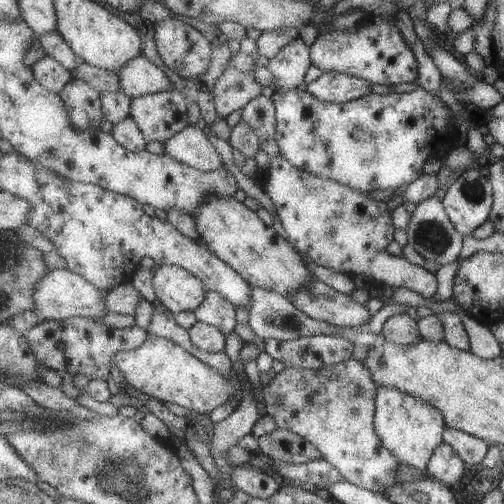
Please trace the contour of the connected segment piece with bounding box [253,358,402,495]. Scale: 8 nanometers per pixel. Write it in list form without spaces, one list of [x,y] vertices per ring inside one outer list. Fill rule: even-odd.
[[[353,358],[339,364],[326,366],[323,370],[285,368],[267,386],[263,386],[261,389],[253,387],[253,396],[255,396],[255,400],[259,396],[262,397],[265,410],[261,412],[273,416],[279,428],[296,432],[303,438],[307,438],[311,444],[315,444],[323,452],[325,459],[336,466],[347,481],[382,495],[385,494],[383,492],[385,488],[391,488],[400,483],[397,472],[402,464],[399,464],[399,459],[394,452],[389,452],[383,446],[383,441],[380,440],[378,432],[375,430],[378,384],[375,384],[372,370],[369,370],[363,361],[359,362]]]

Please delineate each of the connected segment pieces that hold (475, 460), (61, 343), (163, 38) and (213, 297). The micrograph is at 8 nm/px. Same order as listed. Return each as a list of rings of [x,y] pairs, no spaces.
[[[449,426],[446,427],[443,436],[444,442],[451,444],[455,448],[455,452],[458,452],[459,456],[471,466],[482,466],[482,462],[487,458],[487,453],[491,450],[487,440],[459,429],[452,429]]]
[[[87,317],[42,321],[39,323],[39,326],[27,330],[24,334],[27,336],[27,340],[30,341],[35,356],[38,356],[38,361],[41,364],[45,364],[45,367],[53,368],[61,374],[65,372],[70,373],[72,376],[84,374],[91,379],[103,380],[107,380],[111,376],[111,360],[114,359],[115,354],[119,354],[119,352],[133,352],[137,348],[141,348],[150,337],[147,329],[137,325],[133,328],[118,329]]]
[[[178,16],[157,22],[155,30],[160,55],[181,78],[197,78],[209,72],[213,46],[199,29],[179,20]]]
[[[208,290],[206,299],[195,314],[199,321],[216,326],[226,335],[235,332],[238,322],[236,306],[219,292]]]

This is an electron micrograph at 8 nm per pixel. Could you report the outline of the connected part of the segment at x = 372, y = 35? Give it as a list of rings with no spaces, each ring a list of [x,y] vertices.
[[[369,17],[368,23],[355,32],[320,32],[311,46],[313,65],[323,73],[343,72],[363,78],[371,84],[385,84],[390,87],[405,83],[414,87],[419,80],[419,62],[407,40],[399,32],[396,18]]]

